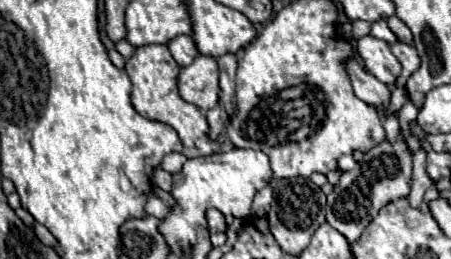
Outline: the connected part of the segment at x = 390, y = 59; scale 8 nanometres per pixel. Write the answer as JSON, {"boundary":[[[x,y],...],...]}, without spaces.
{"boundary":[[[366,35],[366,37],[358,39],[356,49],[358,49],[368,73],[372,73],[378,81],[386,83],[388,87],[396,85],[396,79],[402,71],[402,65],[392,55],[386,41],[380,41],[380,39],[374,39],[374,37]]]}

